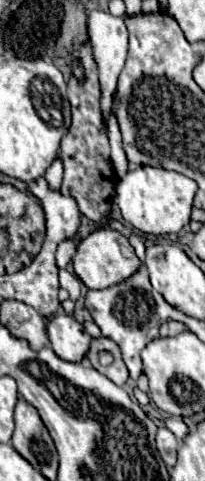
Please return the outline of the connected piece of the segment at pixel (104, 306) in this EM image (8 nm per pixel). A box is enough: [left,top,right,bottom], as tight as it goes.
[86,265,186,379]

